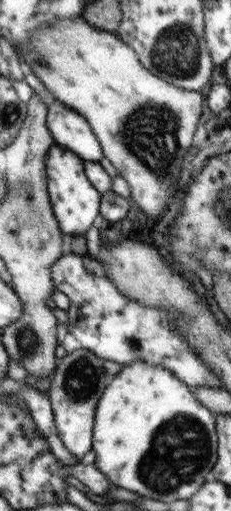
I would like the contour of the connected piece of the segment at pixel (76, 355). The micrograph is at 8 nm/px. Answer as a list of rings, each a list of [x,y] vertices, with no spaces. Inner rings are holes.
[[[85,348],[66,354],[57,363],[55,377],[48,390],[57,433],[67,451],[77,459],[82,459],[92,450],[97,404],[112,377],[106,375],[104,365],[101,365],[97,356]]]

